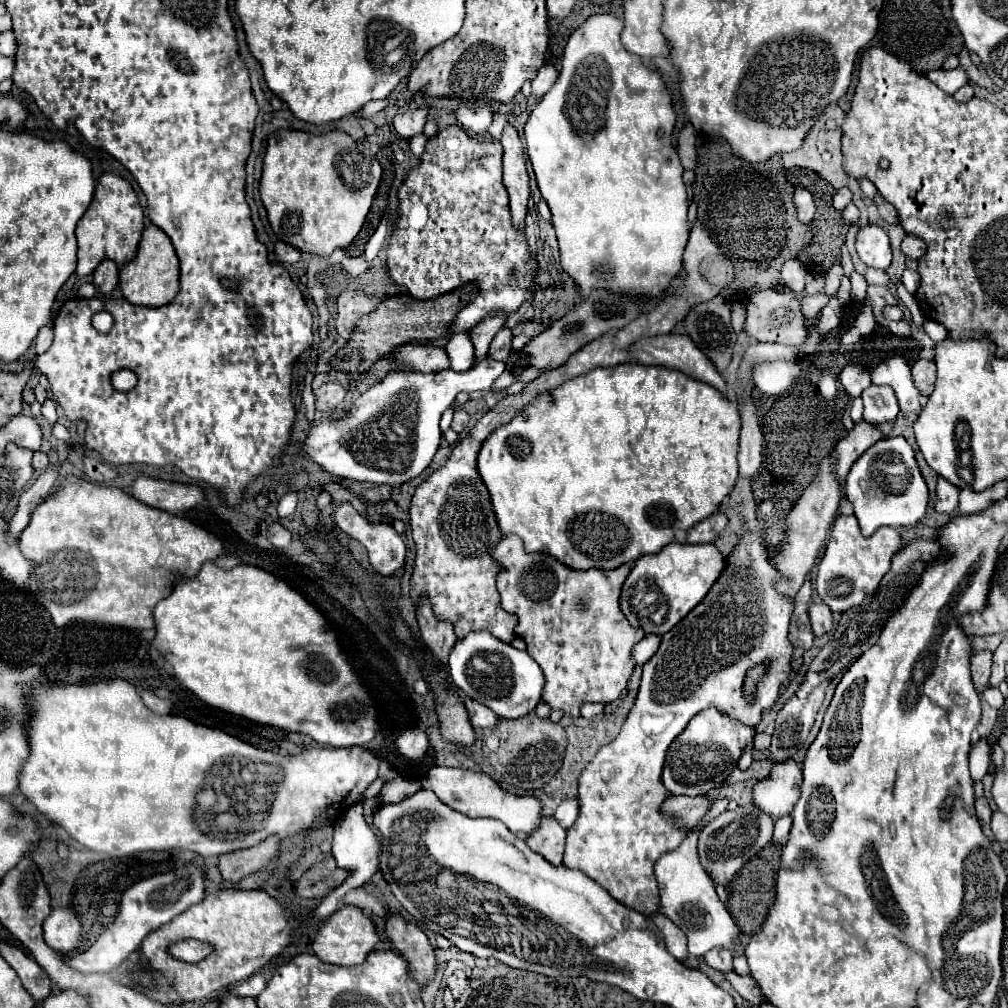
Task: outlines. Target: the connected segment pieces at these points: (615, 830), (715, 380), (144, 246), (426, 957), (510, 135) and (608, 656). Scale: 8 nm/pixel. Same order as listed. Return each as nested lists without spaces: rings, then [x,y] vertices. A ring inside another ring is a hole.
[[[746,529],[732,553],[726,557],[726,567],[708,591],[708,595],[662,637],[660,649],[642,667],[638,697],[626,717],[626,723],[622,725],[620,735],[596,753],[596,757],[590,761],[590,765],[582,771],[578,779],[580,817],[578,823],[568,829],[564,865],[568,869],[580,869],[592,881],[602,885],[616,901],[628,907],[634,905],[634,909],[640,913],[654,913],[658,907],[658,883],[654,875],[656,861],[660,859],[660,855],[676,849],[686,837],[684,827],[666,821],[658,811],[664,797],[668,795],[660,781],[660,775],[662,761],[670,743],[680,735],[680,731],[696,713],[712,705],[718,709],[720,715],[756,727],[762,719],[762,713],[772,709],[778,699],[780,685],[792,673],[790,661],[794,647],[788,639],[788,623],[794,599],[776,591],[774,583],[778,579],[780,573],[770,563],[770,553],[762,545],[762,535],[758,531]],[[760,663],[766,665],[766,673],[764,679],[758,683],[754,705],[748,705],[742,699],[742,683],[746,671]]]
[[[658,335],[658,337],[648,337],[648,339],[640,339],[638,343],[632,345],[632,359],[640,361],[644,365],[660,365],[660,367],[668,367],[668,369],[676,369],[682,371],[684,375],[704,381],[708,385],[712,385],[714,389],[718,389],[722,395],[726,395],[726,381],[724,377],[718,373],[718,369],[714,367],[714,363],[694,345],[694,341],[690,341],[686,335]]]
[[[148,225],[142,231],[138,253],[120,269],[120,289],[122,289],[122,295],[134,305],[158,307],[174,299],[178,291],[178,257],[170,239],[164,235],[160,227]]]
[[[386,913],[386,935],[394,949],[408,961],[410,973],[420,985],[434,979],[434,947],[418,925],[404,921],[400,913]]]
[[[506,125],[502,135],[504,147],[504,185],[510,195],[510,215],[512,225],[518,231],[526,229],[526,213],[528,213],[528,173],[524,165],[524,149],[518,139],[518,133],[512,125]]]
[[[516,535],[502,537],[498,547],[494,547],[492,555],[502,567],[496,579],[498,593],[502,597],[502,607],[518,617],[516,635],[526,641],[528,655],[532,655],[532,659],[544,671],[546,685],[542,691],[542,701],[550,709],[560,709],[564,711],[564,715],[578,719],[582,717],[580,707],[584,703],[594,701],[610,703],[618,699],[620,693],[626,689],[628,679],[632,677],[634,671],[634,663],[630,663],[630,649],[644,637],[644,631],[634,629],[618,607],[620,587],[626,575],[630,573],[630,565],[618,567],[614,571],[598,571],[598,569],[574,571],[546,553],[526,553],[522,547],[522,539],[518,539]]]

